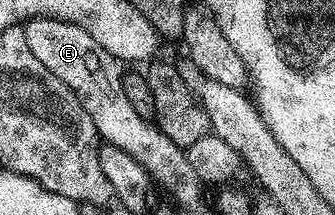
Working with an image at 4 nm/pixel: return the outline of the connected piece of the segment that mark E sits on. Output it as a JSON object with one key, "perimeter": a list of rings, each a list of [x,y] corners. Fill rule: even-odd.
{"perimeter":[[[44,16],[31,18],[23,26],[23,31],[25,40],[29,40],[29,48],[33,52],[33,56],[37,56],[37,60],[41,60],[41,64],[45,64],[45,68],[49,68],[49,72],[53,72],[53,76],[57,76],[57,80],[61,80],[61,84],[65,84],[75,93],[77,100],[85,108],[85,112],[89,112],[89,120],[93,120],[95,131],[99,133],[100,139],[106,145],[116,146],[129,152],[129,156],[133,156],[133,160],[139,162],[154,181],[156,178],[165,189],[175,190],[175,194],[179,198],[187,198],[201,189],[199,178],[193,172],[193,168],[189,168],[189,160],[184,147],[173,144],[173,140],[169,140],[169,136],[162,134],[158,126],[137,116],[133,104],[129,104],[129,96],[125,96],[123,91],[123,78],[121,73],[119,74],[120,63],[109,52],[105,52],[105,48],[101,48],[97,44],[97,40],[93,40],[93,36],[89,36],[89,32],[68,22],[62,22],[59,18]]]}

